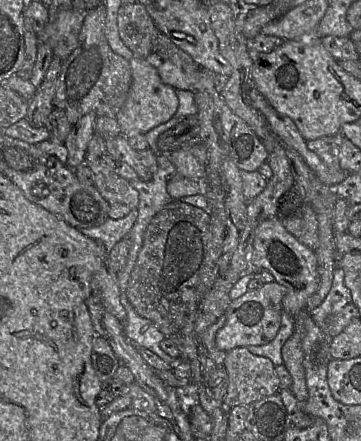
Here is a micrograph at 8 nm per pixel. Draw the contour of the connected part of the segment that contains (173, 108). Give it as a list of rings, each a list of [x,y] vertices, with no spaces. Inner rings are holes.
[[[133,57],[129,60],[132,79],[126,101],[117,113],[116,120],[121,134],[143,133],[170,120],[178,110],[179,100],[175,88],[163,83],[157,69],[146,58]]]

